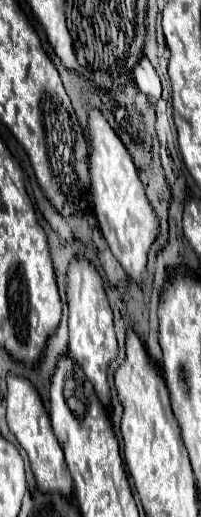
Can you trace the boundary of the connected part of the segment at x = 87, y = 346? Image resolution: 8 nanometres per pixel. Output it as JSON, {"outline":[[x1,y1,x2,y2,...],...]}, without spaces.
{"outline":[[74,258,70,262,70,268,66,272,66,292,68,292,68,326,70,326,70,344,68,344,68,356,76,360,82,370,86,372,86,378,94,384,96,394,104,406,110,404,110,388,108,388,108,366,118,356,118,342,114,334,114,322,112,322,112,310,104,292,102,278,96,270,96,266,86,258]]}

